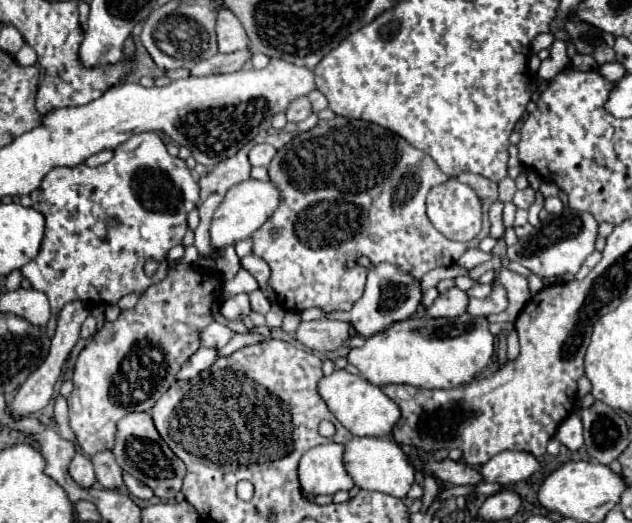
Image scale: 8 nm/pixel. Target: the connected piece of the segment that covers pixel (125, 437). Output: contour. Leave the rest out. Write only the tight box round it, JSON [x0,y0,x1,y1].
[111,412,185,500]

